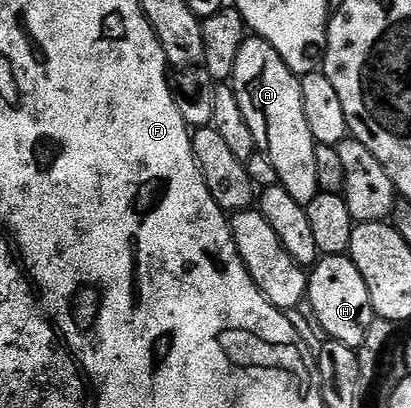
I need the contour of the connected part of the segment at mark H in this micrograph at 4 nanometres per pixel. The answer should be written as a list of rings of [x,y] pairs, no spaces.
[[[326,256],[316,261],[308,278],[308,295],[306,303],[314,306],[314,314],[322,326],[325,337],[337,340],[346,346],[359,350],[364,345],[364,339],[374,319],[372,303],[370,302],[370,290],[366,290],[366,282],[362,274],[358,274],[358,266],[354,266],[351,256]]]

